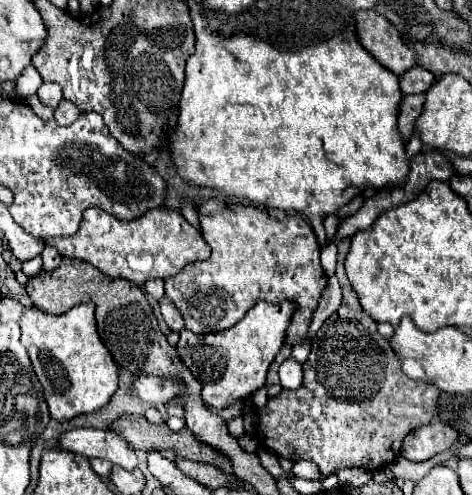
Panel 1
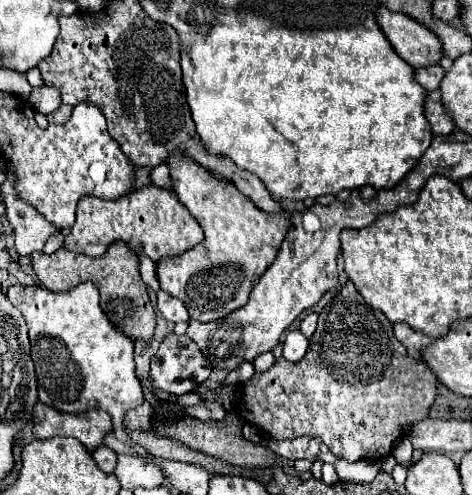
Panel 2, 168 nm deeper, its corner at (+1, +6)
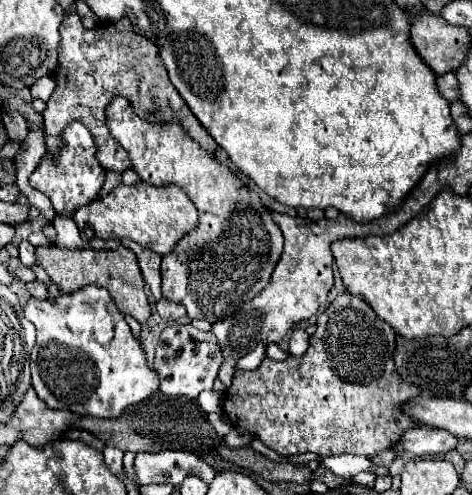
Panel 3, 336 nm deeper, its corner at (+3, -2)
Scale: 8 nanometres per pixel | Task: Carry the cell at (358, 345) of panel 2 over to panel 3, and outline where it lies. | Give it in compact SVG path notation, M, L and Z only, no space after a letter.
M345 292L337 296L317 318L317 332L311 336L311 346L305 356L287 356L285 360L265 358L253 372L235 370L233 386L225 394L223 412L229 422L257 436L267 448L281 456L305 452L331 456L347 452L371 458L381 450L395 446L401 432L407 432L419 424L415 418L409 420L409 416L401 412L413 398L421 396L423 390L415 384L405 384L401 376L397 376L393 364L395 336L397 334L393 328L385 324L365 300Z

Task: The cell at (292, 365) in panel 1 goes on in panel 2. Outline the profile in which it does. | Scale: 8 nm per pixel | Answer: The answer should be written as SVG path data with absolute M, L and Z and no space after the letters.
M291 330L285 338L285 348L283 348L283 356L291 362L297 362L305 356L309 348L309 340L299 332L299 330Z

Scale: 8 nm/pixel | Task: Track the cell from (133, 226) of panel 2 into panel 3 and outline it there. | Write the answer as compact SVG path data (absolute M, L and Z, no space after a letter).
M145 182L135 186L119 186L111 194L93 200L87 206L81 206L73 216L79 232L87 228L93 230L95 238L111 240L111 238L129 238L143 248L149 248L161 256L173 252L177 240L187 236L197 228L197 210L193 202L179 192L177 186L157 188Z

